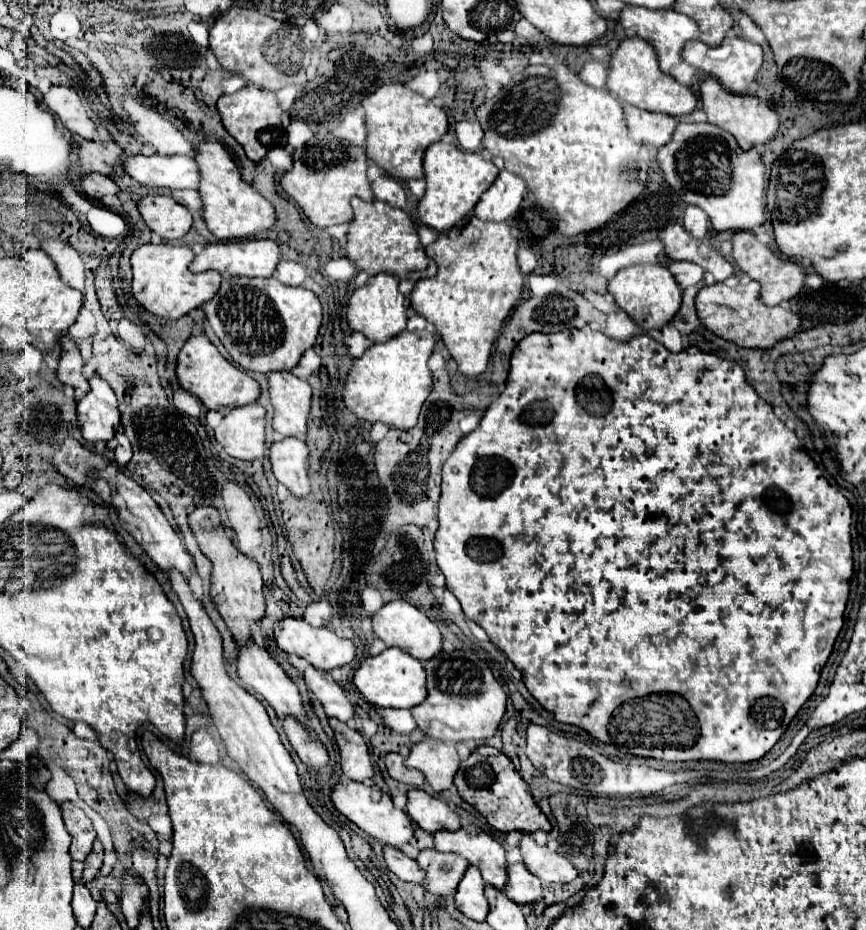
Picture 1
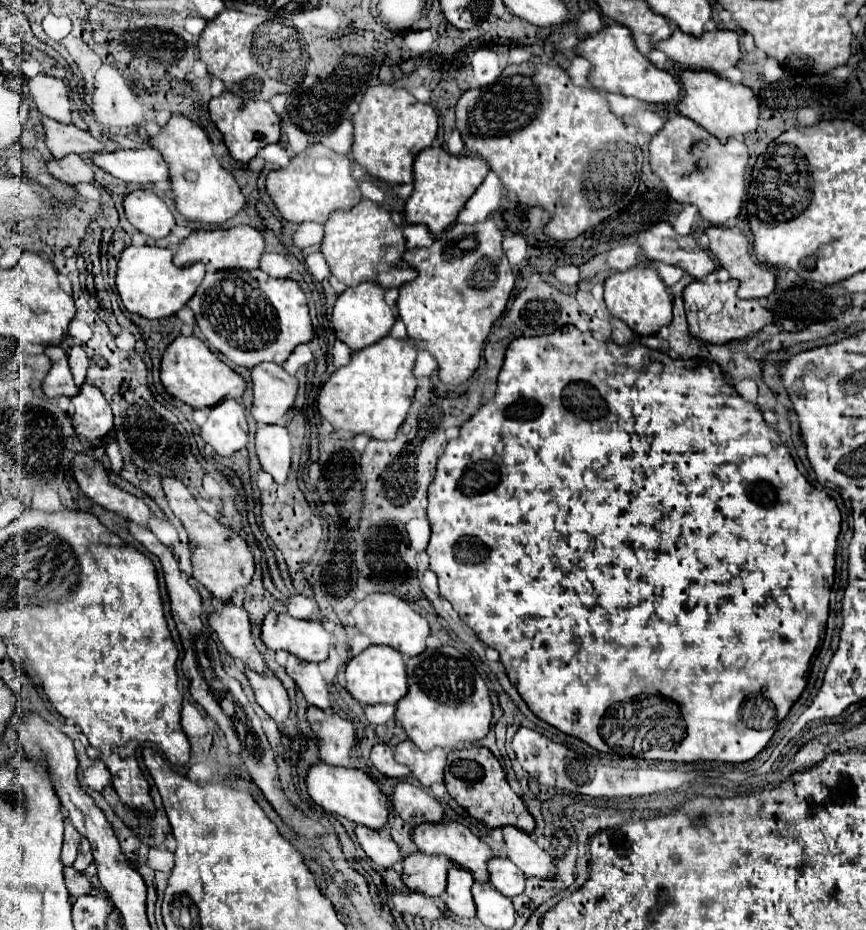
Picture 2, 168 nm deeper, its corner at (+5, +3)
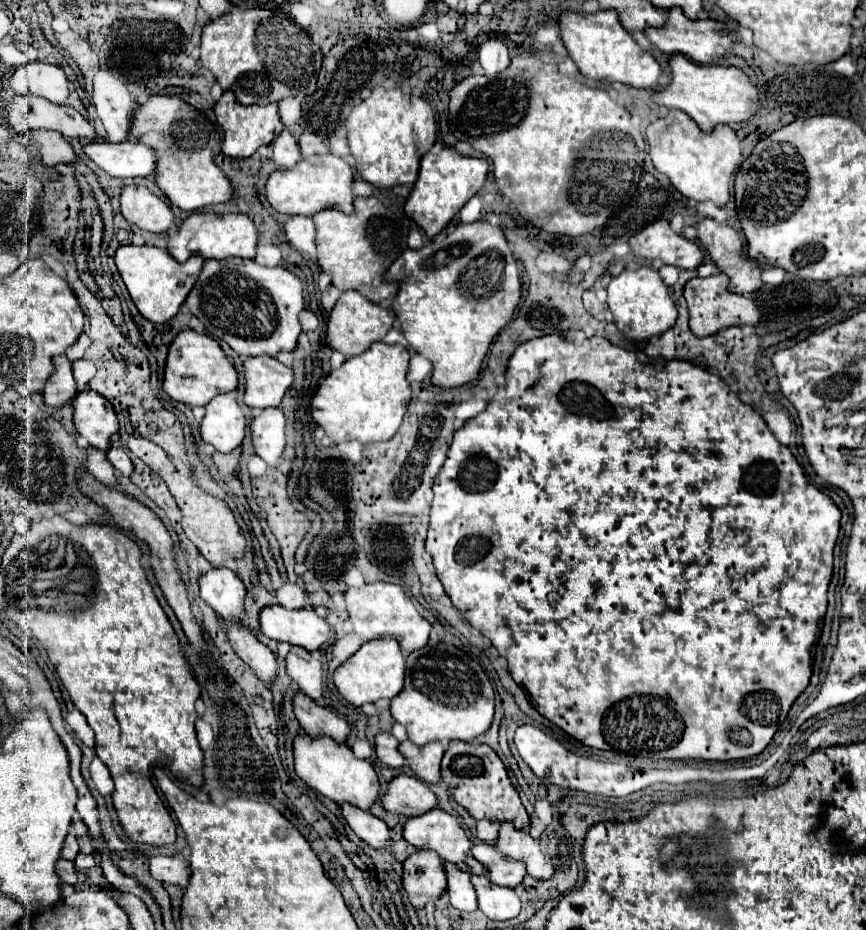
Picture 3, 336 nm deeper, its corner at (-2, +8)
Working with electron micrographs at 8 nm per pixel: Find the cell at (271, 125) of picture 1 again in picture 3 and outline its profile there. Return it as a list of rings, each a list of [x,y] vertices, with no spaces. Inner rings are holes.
[[[225,92],[221,96],[221,100],[215,104],[215,118],[221,124],[225,136],[223,136],[223,154],[231,156],[231,158],[249,158],[251,154],[257,152],[259,146],[265,146],[269,142],[273,142],[281,130],[281,118],[277,112],[277,104],[269,104],[269,106],[241,106],[235,102],[233,92]]]

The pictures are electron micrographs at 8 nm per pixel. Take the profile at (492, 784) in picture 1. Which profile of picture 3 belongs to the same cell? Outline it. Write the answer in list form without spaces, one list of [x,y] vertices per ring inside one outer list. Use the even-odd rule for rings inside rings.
[[[461,740],[449,742],[441,762],[441,778],[449,786],[451,796],[457,804],[461,804],[475,820],[491,820],[491,822],[513,822],[515,828],[527,828],[529,816],[515,792],[513,784],[509,782],[507,770],[499,756],[487,744],[469,744]]]

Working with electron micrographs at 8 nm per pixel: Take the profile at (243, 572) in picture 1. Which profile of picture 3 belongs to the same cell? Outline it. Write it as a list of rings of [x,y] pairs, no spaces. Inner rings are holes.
[[[129,438],[129,450],[165,480],[165,484],[171,490],[179,510],[183,512],[183,532],[185,532],[185,536],[199,548],[199,552],[205,556],[205,560],[211,566],[225,566],[227,560],[231,560],[231,558],[237,560],[237,558],[243,556],[245,538],[239,532],[239,526],[233,518],[233,512],[229,510],[229,506],[221,498],[215,498],[209,492],[203,492],[199,486],[193,484],[193,480],[189,476],[179,474],[177,468],[169,462],[163,448],[159,448],[151,440]]]

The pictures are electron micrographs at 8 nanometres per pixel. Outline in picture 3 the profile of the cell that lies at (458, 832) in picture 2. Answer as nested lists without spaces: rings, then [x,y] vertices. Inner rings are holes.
[[[441,808],[429,810],[429,812],[425,812],[425,816],[407,818],[405,824],[403,824],[403,838],[405,838],[409,844],[413,844],[415,848],[419,848],[419,850],[433,850],[433,852],[437,852],[443,860],[457,864],[457,866],[459,866],[463,872],[467,872],[467,874],[485,874],[485,872],[487,872],[487,870],[473,858],[473,854],[471,854],[471,846],[473,846],[473,844],[471,844],[469,838],[465,836],[463,828],[459,828],[459,822],[457,822],[451,814],[443,812]]]

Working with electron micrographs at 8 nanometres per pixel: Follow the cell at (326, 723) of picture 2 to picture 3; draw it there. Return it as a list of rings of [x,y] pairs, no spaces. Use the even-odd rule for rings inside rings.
[[[297,692],[293,696],[293,712],[305,732],[309,732],[313,736],[317,736],[317,734],[331,736],[335,742],[347,740],[349,724],[343,718],[339,718],[337,714],[333,714],[331,710],[319,706],[309,696]]]

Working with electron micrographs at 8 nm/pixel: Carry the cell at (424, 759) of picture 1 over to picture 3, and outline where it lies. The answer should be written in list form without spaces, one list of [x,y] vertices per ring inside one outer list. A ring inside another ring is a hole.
[[[405,740],[399,744],[399,752],[405,756],[409,768],[425,782],[437,784],[441,780],[439,774],[439,764],[443,758],[443,744],[441,742],[431,742],[425,746],[417,746],[411,740]]]

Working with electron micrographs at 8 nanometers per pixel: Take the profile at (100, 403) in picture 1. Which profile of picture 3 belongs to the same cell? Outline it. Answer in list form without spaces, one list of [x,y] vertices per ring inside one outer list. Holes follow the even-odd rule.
[[[87,390],[77,394],[71,406],[75,410],[73,422],[79,436],[83,436],[89,442],[89,446],[97,450],[103,450],[103,452],[109,450],[111,436],[117,434],[119,422],[107,398]]]

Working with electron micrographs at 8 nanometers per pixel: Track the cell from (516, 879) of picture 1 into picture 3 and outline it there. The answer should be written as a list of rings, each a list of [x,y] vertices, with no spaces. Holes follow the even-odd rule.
[[[475,844],[471,852],[487,868],[489,880],[497,886],[515,888],[523,882],[523,876],[527,874],[521,862],[499,854],[491,844]]]

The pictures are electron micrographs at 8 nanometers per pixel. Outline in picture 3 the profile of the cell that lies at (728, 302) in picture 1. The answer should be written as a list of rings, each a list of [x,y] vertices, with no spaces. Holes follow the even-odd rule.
[[[713,274],[707,278],[693,278],[685,284],[683,296],[689,306],[689,328],[695,336],[705,338],[723,328],[729,328],[729,326],[743,326],[743,324],[755,326],[759,322],[761,314],[759,314],[755,302],[749,298],[743,298],[739,294],[727,292],[727,282],[729,282],[729,278],[725,274]]]

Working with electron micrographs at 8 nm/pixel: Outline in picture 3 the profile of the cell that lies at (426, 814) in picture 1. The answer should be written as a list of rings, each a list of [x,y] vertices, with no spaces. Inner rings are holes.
[[[399,774],[389,780],[381,804],[393,814],[421,816],[437,806],[437,798],[419,778]]]

